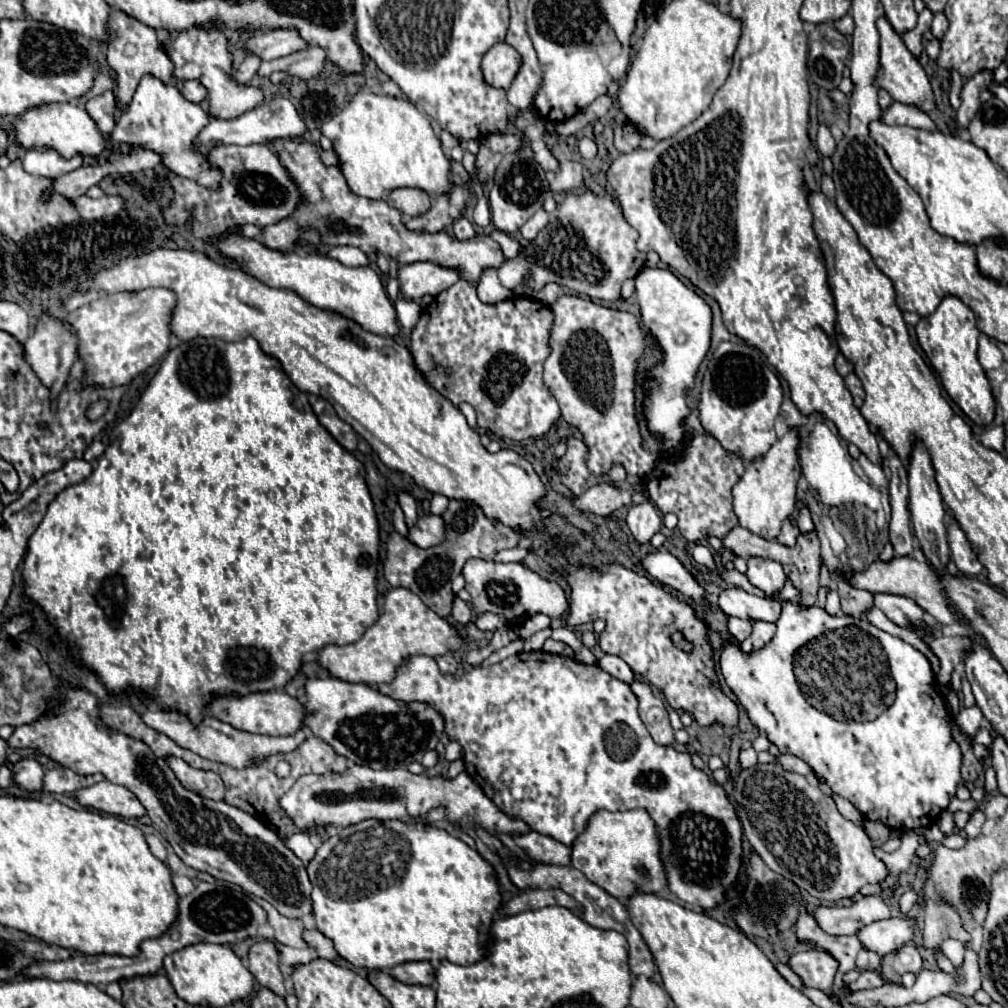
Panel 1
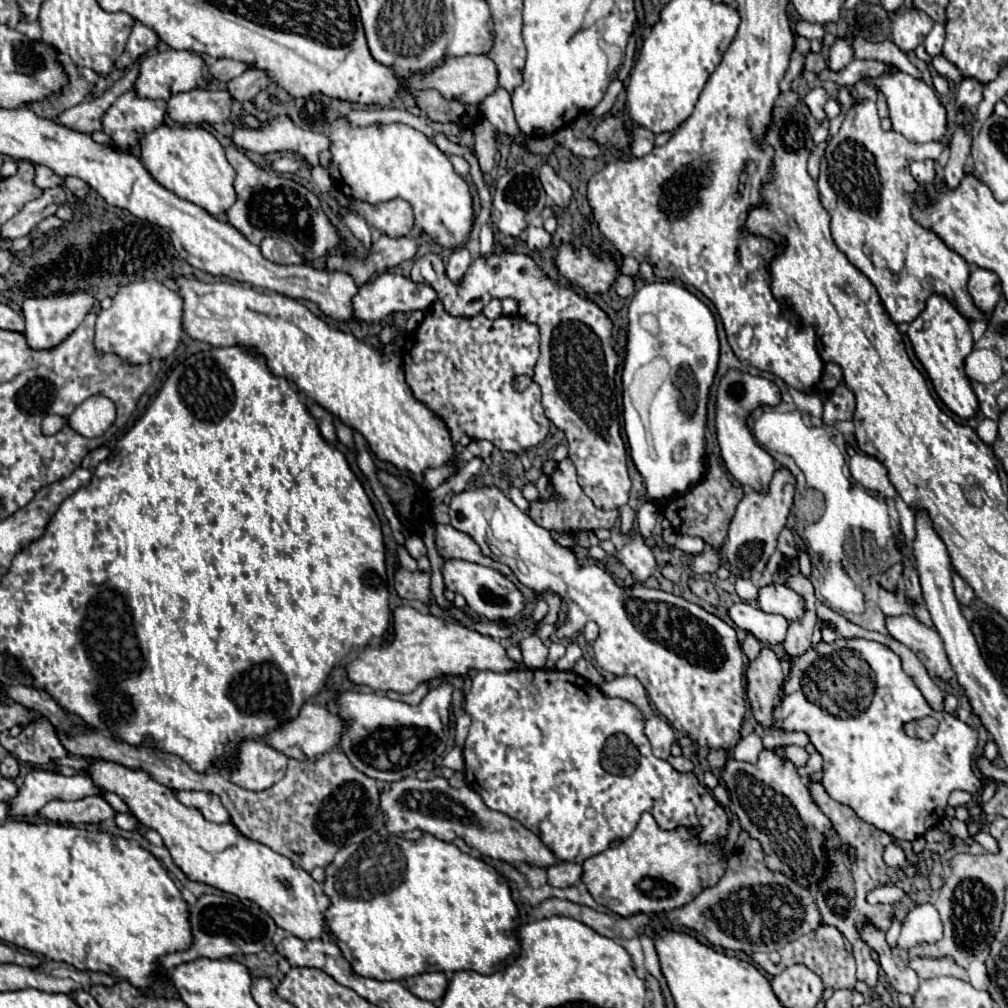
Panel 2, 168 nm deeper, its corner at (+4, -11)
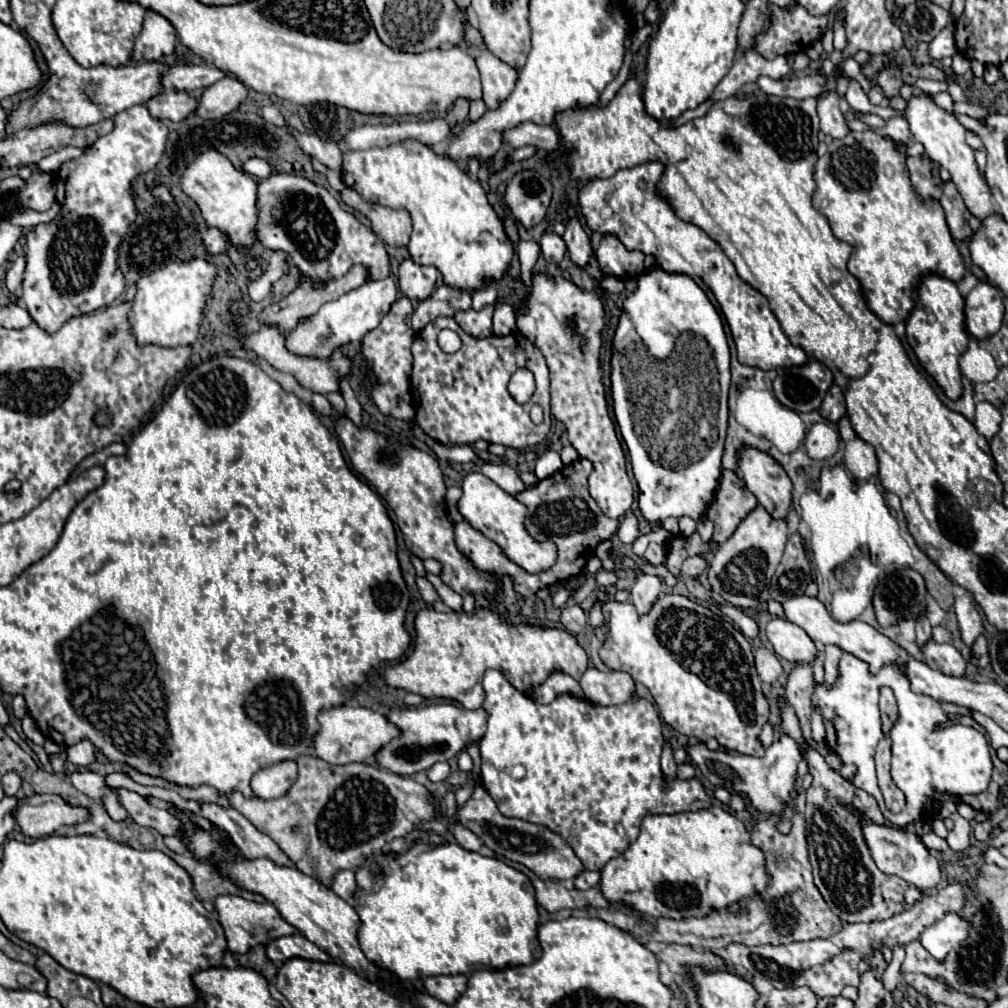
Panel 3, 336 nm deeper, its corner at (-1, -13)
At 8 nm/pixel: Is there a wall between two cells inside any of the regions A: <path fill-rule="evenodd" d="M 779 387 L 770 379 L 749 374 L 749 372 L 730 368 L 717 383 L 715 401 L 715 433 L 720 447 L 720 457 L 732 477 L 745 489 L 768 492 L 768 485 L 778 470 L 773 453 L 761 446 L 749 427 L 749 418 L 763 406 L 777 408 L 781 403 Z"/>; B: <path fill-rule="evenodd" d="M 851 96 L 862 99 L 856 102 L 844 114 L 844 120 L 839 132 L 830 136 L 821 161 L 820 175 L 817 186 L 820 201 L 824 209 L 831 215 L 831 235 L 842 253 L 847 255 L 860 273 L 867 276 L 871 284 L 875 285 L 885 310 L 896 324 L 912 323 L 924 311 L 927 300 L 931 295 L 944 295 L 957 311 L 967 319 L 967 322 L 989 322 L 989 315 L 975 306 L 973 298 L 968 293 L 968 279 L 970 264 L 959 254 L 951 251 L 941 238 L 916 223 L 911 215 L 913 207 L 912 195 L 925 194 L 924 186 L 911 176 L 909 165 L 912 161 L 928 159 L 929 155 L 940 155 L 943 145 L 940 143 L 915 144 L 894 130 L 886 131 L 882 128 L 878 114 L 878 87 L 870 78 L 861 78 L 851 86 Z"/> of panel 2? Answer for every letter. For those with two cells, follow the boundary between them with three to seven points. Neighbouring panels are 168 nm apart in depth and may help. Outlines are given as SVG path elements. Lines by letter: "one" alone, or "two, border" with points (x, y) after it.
A: one
B: one

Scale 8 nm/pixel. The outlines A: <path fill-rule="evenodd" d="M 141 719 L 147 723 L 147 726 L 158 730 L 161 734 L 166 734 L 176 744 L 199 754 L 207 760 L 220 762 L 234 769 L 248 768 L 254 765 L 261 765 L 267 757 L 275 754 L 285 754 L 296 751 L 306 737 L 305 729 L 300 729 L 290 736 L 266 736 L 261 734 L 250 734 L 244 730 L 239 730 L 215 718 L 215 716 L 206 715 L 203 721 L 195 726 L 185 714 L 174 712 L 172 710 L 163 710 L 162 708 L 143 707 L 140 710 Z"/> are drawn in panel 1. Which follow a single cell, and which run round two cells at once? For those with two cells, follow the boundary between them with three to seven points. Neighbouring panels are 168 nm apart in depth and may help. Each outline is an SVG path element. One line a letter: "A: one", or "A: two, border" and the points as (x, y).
A: one

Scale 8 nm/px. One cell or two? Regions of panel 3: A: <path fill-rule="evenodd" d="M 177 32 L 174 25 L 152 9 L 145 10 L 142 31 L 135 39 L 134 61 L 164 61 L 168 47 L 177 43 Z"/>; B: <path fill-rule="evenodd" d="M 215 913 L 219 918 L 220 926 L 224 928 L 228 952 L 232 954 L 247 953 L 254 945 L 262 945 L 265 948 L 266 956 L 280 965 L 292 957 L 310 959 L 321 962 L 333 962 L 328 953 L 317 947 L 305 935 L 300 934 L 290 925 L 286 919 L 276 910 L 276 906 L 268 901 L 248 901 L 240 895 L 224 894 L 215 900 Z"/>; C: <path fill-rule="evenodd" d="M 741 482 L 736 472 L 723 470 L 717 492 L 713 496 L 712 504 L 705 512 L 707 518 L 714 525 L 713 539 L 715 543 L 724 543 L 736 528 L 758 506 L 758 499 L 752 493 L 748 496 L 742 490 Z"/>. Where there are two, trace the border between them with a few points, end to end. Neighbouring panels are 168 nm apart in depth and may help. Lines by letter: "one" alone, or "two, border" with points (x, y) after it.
A: one
B: two, border (296, 932), (273, 938), (262, 945)
C: one

